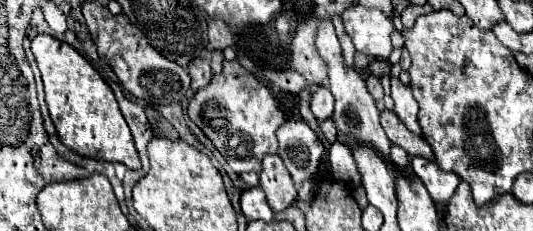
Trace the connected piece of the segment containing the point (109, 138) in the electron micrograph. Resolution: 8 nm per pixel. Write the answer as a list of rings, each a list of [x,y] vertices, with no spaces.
[[[38,34],[32,40],[32,54],[42,74],[48,112],[60,142],[80,156],[106,162],[122,162],[130,170],[140,170],[138,152],[114,92],[88,64],[88,60],[80,56],[70,44],[60,42],[50,34]]]

